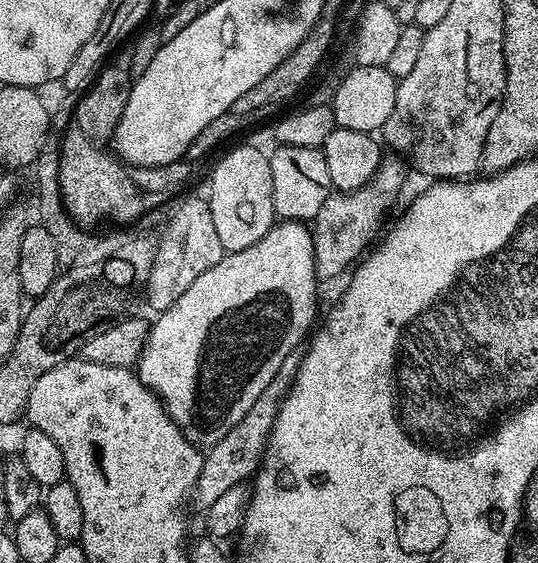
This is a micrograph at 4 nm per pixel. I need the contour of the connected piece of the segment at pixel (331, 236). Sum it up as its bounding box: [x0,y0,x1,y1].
[310,156,410,279]

